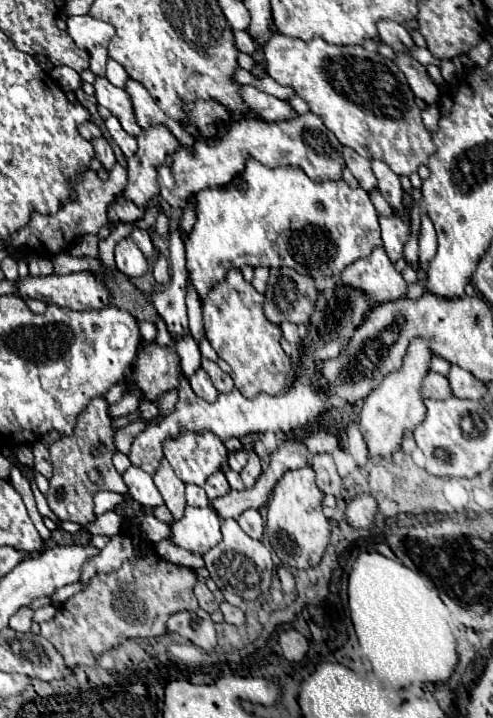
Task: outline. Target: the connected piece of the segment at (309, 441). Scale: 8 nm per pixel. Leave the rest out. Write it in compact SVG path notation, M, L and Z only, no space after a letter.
M313 431L311 435L307 435L303 439L303 443L309 447L311 455L317 455L317 453L329 453L331 455L335 449L339 449L339 437L325 433L325 431Z

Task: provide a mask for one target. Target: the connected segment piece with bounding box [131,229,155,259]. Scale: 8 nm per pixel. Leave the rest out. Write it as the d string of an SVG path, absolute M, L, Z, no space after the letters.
M133 229L133 235L131 235L131 239L137 243L137 247L143 251L143 255L145 255L147 259L151 259L151 257L153 257L153 253L155 253L155 247L153 247L153 243L151 243L151 237L149 237L149 233L145 233L145 231L141 231L141 229Z

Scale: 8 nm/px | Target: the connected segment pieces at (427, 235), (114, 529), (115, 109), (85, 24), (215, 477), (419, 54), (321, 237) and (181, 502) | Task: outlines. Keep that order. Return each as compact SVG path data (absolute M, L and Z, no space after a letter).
M427 215L421 217L421 235L419 235L419 255L421 255L421 263L427 265L437 251L437 237L435 237L435 229L433 223L429 221Z
M108 511L98 516L96 521L89 524L83 531L91 535L106 535L112 538L120 533L122 522L123 519L115 511Z
M97 77L97 81L93 85L95 85L97 103L103 105L103 107L107 107L119 119L119 123L123 125L123 129L129 135L137 137L143 129L137 125L137 119L135 119L135 111L133 111L133 103L131 103L129 93L125 89L115 87L105 77Z
M73 15L67 17L67 33L75 41L75 45L89 53L91 57L91 71L95 75L105 75L107 65L107 45L115 35L115 27L105 21L97 21L89 15Z
M217 471L217 473L213 473L213 475L207 479L207 483L205 483L203 489L207 491L209 501L213 501L213 499L217 499L217 497L221 497L221 495L225 495L225 493L229 491L229 483L227 483L225 475L223 475L221 471Z
M415 47L415 49L411 51L411 55L413 55L421 65L429 65L429 63L439 65L439 63L441 63L441 59L435 59L429 49L419 49L419 47Z
M249 159L243 171L247 189L225 187L225 189L203 189L197 197L197 223L191 233L183 237L185 245L185 269L187 281L197 291L199 299L223 281L231 269L249 267L291 267L301 275L321 279L341 273L347 265L361 257L371 255L373 247L379 245L377 211L369 195L361 187L349 187L343 179L337 181L311 181L301 169L293 167L265 167L255 159Z
M165 459L161 461L153 479L155 479L155 485L157 485L159 493L165 499L165 505L173 513L173 517L181 519L183 511L185 511L185 505L187 505L185 503L185 483L171 471L171 465Z

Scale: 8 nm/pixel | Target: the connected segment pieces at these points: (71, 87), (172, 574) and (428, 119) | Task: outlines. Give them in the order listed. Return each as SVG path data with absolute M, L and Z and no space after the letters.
M53 67L51 77L61 85L63 91L77 91L83 85L83 79L77 71L73 71L71 67Z
M133 539L139 557L125 561L117 571L97 573L89 585L69 597L47 623L41 623L41 635L55 645L65 657L67 667L93 665L95 659L121 645L125 639L159 637L167 631L167 619L179 611L197 611L193 587L197 583L195 571L153 571L147 565L147 549L139 539Z
M427 107L423 113L423 123L429 131L437 131L437 123L439 123L439 111L433 107Z

